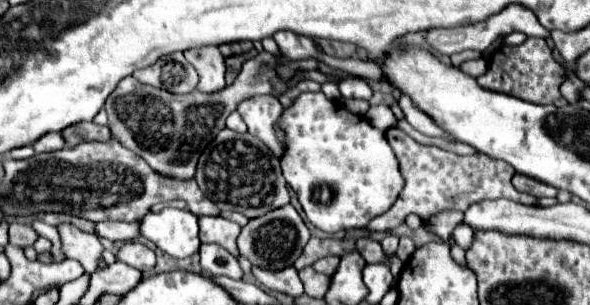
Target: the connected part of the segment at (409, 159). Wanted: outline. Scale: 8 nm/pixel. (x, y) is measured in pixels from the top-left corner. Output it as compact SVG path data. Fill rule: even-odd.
M393 127L385 133L393 153L399 159L399 169L401 175L405 179L405 187L399 193L397 201L391 205L391 209L383 215L379 215L377 219L373 219L365 229L367 231L393 231L397 229L407 215L415 213L419 215L423 221L425 217L433 217L441 211L465 211L471 203L475 201L483 201L483 199L513 199L525 205L537 205L539 201L533 195L527 193L519 193L513 185L511 179L515 175L515 169L511 165L507 165L505 161L495 161L487 155L469 155L469 157L461 157L455 153L447 153L439 147L429 147L429 145L421 145L417 141L413 141L407 133L403 133L401 129ZM417 155L417 161L415 161ZM417 167L417 171L415 171Z

